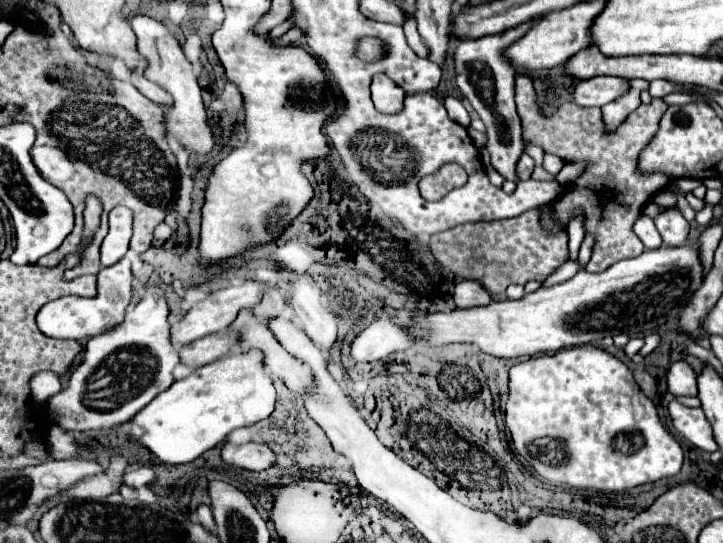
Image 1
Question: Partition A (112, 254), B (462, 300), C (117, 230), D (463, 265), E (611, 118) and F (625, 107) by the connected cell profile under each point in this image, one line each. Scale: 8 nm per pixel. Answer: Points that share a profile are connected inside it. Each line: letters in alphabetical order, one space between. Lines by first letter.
A C
B
D
E F

